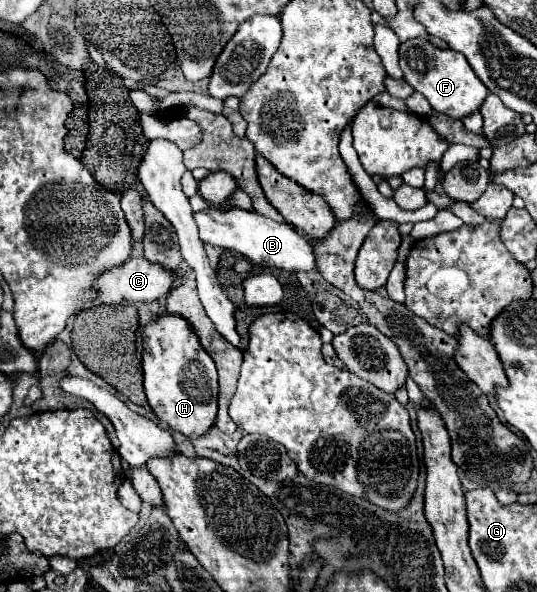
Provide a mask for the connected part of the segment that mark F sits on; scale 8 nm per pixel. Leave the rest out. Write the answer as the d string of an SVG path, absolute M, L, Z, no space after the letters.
M417 37L399 45L399 65L403 71L403 79L433 107L433 111L461 119L463 115L477 111L487 97L487 87L479 81L471 65L465 61L463 53L453 49L439 49L429 39Z

